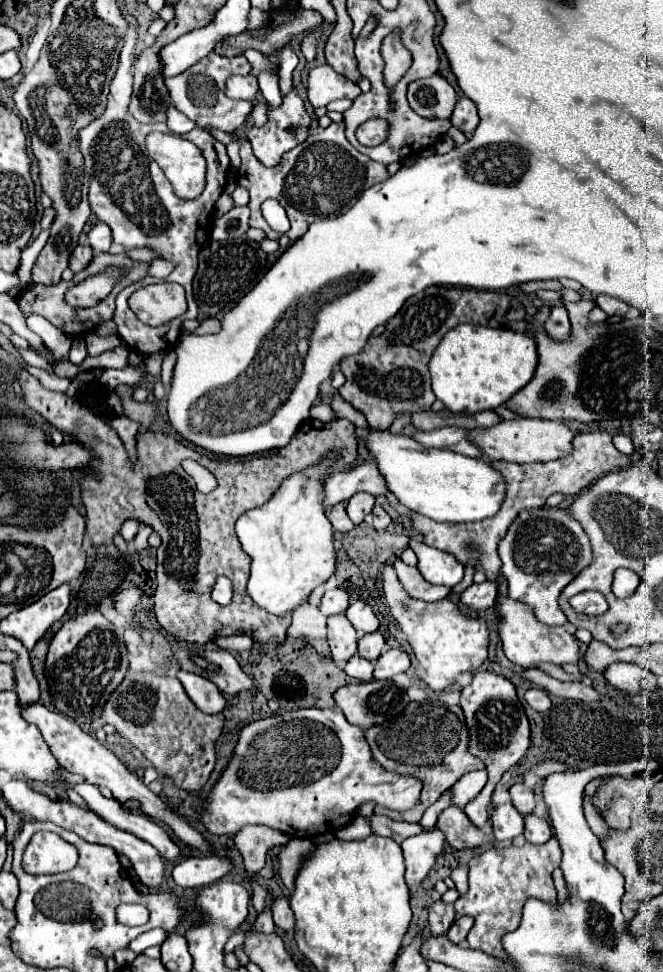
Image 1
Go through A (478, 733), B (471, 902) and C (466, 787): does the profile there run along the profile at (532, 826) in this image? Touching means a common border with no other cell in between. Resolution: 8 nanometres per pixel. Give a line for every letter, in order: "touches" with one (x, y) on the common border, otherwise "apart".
A: apart
B: touches (538, 844)
C: apart

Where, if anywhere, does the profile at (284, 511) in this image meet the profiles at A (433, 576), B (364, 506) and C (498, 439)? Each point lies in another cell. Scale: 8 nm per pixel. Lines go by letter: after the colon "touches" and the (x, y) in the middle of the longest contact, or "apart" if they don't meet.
A: apart
B: apart
C: apart

